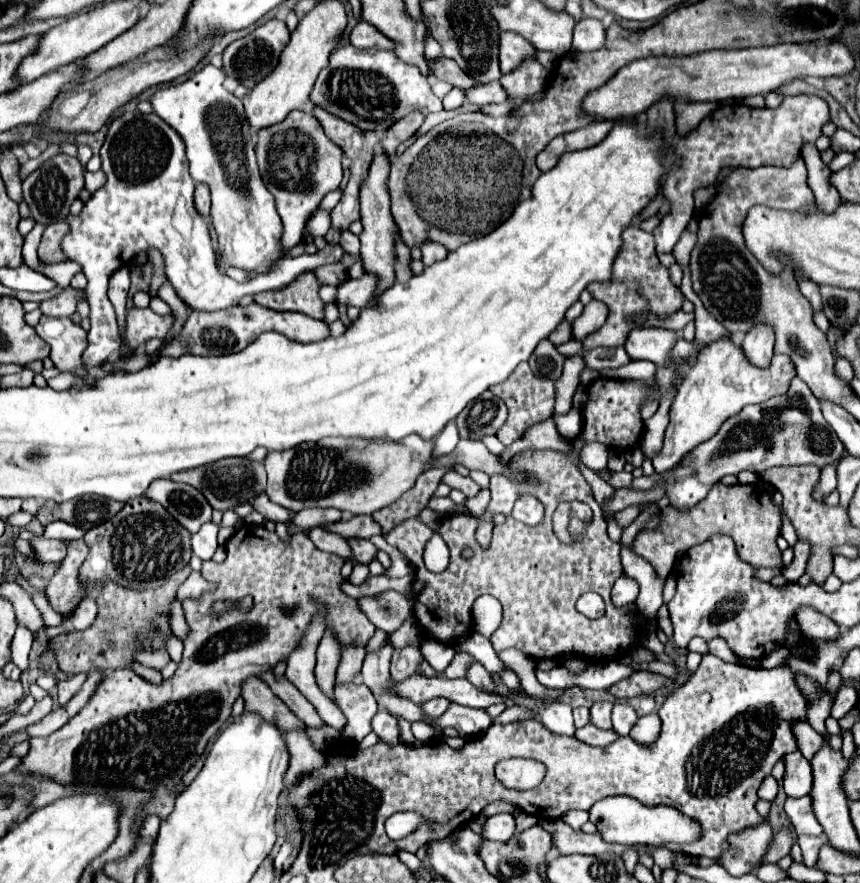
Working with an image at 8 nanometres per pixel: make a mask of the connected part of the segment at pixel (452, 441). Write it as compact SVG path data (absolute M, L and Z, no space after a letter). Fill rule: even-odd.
M448 422L446 428L440 432L440 436L436 436L436 448L434 448L434 456L444 456L450 454L456 444L458 444L458 426L454 422Z

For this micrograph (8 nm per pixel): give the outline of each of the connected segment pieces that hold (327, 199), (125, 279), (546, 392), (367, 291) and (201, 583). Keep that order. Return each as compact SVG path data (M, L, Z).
M340 188L329 192L321 201L319 210L332 210L341 199L342 190Z
M124 266L124 268L116 270L110 276L110 286L108 286L108 298L114 304L114 310L116 310L116 316L118 316L118 324L120 324L120 332L124 330L128 288L130 288L130 270Z
M528 362L520 364L516 368L516 372L512 372L512 376L508 376L508 380L496 384L490 388L490 392L494 396L500 396L504 400L504 404L508 406L508 420L504 422L504 426L496 432L498 440L502 444L510 444L514 440L524 438L526 430L532 428L538 422L544 422L548 418L552 418L554 414L554 402L556 402L556 386L552 380L542 380L536 378L528 366Z
M364 274L358 280L344 280L336 290L336 304L366 308L376 288L376 276Z
M192 572L188 576L188 580L178 588L178 600L180 602L194 600L194 598L200 598L204 592L214 592L214 590L216 590L214 582L204 580L204 576L200 572Z

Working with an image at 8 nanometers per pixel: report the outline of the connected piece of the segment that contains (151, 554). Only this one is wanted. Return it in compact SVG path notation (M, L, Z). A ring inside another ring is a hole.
M148 496L132 498L112 520L106 520L86 532L84 542L90 552L78 572L80 584L86 590L92 590L96 584L104 584L108 580L132 590L158 588L168 582L172 572L178 572L190 562L190 538L192 534L184 526L176 524L176 518L168 510L160 508L160 504L148 500Z

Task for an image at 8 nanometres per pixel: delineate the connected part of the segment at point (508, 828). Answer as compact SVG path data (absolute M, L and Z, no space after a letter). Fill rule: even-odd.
M496 814L486 818L482 836L486 840L498 840L498 842L508 842L510 836L514 834L514 816L512 814Z

